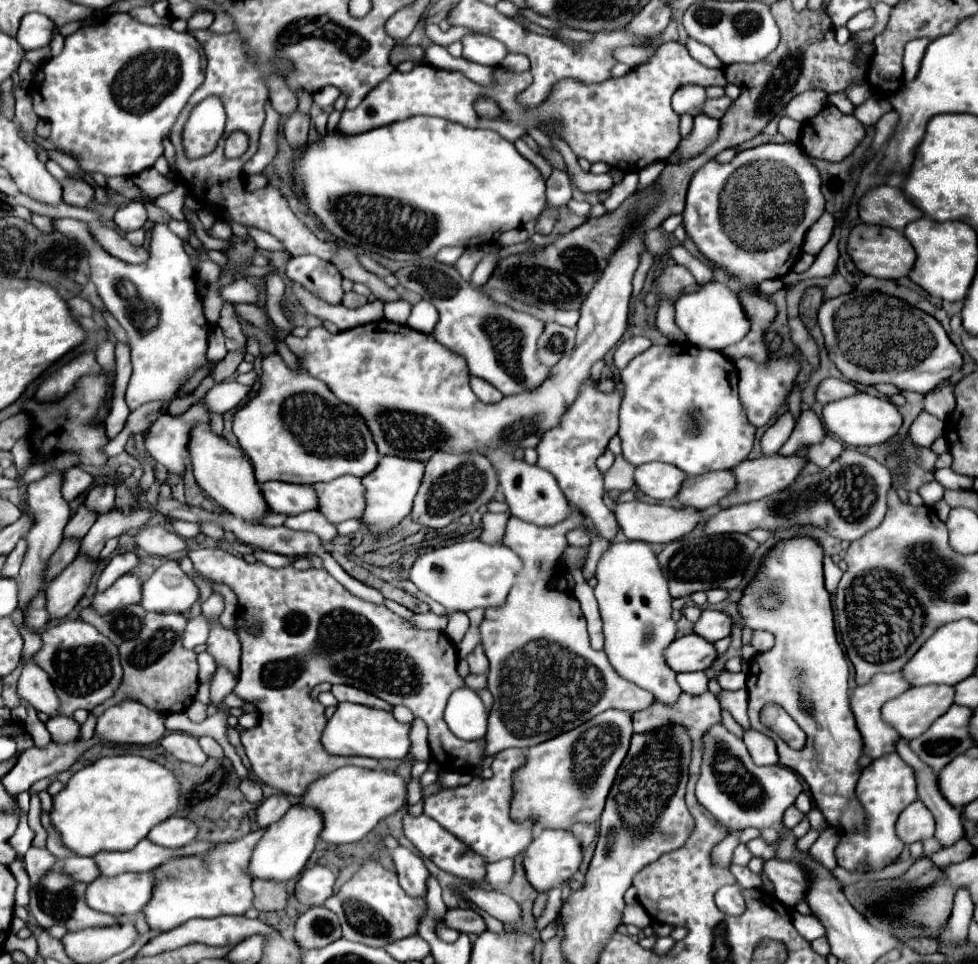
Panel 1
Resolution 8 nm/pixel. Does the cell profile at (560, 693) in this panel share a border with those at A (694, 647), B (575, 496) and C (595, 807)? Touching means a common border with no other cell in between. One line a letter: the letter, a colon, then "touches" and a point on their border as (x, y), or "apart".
A: apart
B: touches (581, 513)
C: touches (579, 725)

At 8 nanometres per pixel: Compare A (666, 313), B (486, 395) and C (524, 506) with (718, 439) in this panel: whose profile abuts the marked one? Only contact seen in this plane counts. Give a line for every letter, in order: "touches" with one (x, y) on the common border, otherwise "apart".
A: touches (678, 342)
B: apart
C: apart

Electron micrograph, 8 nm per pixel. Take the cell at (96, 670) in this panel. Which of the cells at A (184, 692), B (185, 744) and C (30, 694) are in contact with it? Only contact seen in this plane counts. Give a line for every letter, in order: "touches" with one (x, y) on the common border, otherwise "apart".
A: touches (118, 656)
B: apart
C: touches (51, 683)

